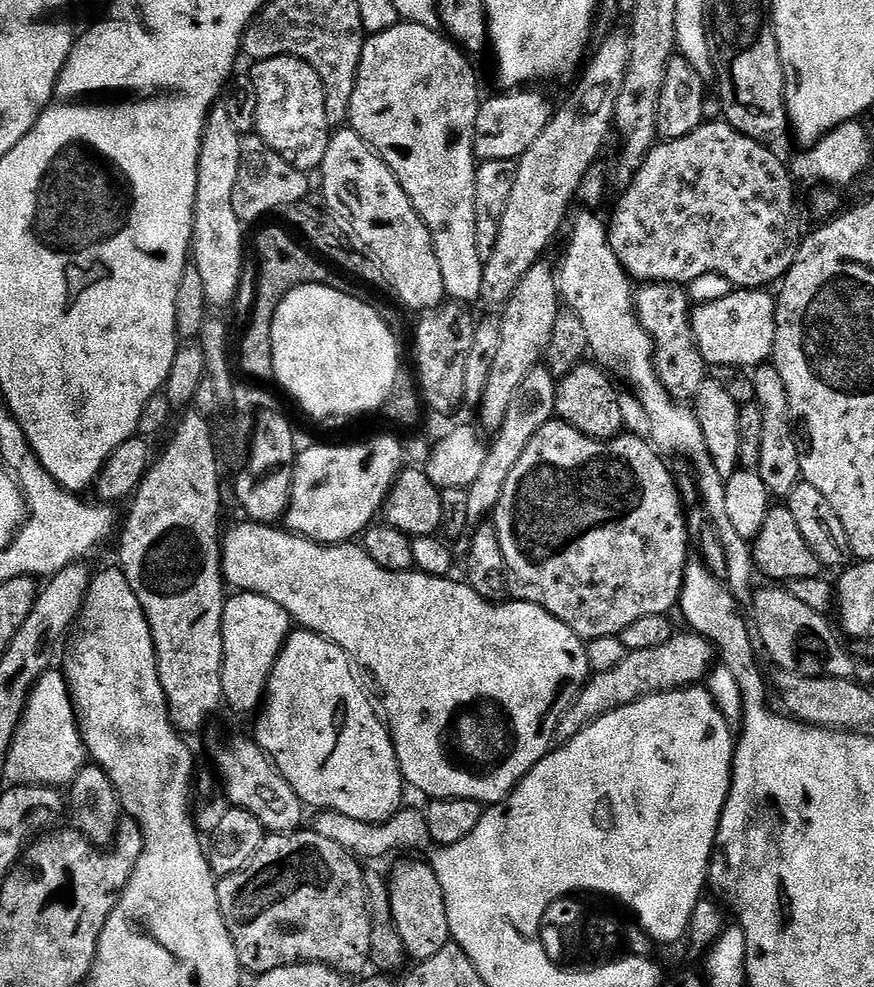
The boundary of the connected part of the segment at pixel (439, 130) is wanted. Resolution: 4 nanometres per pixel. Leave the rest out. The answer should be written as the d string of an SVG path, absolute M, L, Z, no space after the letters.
M399 22L388 28L385 32L369 35L364 42L364 49L360 58L360 65L356 74L352 93L348 102L348 119L353 132L360 135L360 139L368 143L368 147L380 156L386 166L398 178L402 190L410 198L414 210L422 218L422 222L430 230L430 238L434 246L434 254L438 260L438 270L442 270L442 286L445 297L449 301L459 302L465 306L471 305L471 300L480 300L484 289L484 260L478 254L476 245L476 165L478 163L475 152L472 151L472 139L474 138L474 126L478 118L478 110L482 103L482 95L476 89L476 76L468 72L469 57L447 35L436 33L435 27L427 24L413 24L411 22Z

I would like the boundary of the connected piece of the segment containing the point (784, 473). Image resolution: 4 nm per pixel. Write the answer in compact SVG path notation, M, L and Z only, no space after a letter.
M765 362L751 373L754 396L758 410L762 414L762 454L758 469L758 480L765 484L765 490L773 497L786 498L798 483L801 483L800 453L797 433L790 402L786 394L786 386L782 382L782 374L778 374L775 363Z

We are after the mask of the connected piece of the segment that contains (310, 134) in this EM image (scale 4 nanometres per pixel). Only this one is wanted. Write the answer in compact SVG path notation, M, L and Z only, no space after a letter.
M275 56L251 65L254 94L258 96L255 135L260 136L286 162L309 174L324 161L330 125L326 118L326 102L318 74L297 56Z

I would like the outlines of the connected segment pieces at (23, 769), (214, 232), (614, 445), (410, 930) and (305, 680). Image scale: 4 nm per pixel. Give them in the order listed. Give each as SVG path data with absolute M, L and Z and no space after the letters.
M53 668L40 676L32 687L23 717L16 727L11 748L7 752L2 776L5 776L11 787L42 785L62 788L71 785L78 770L84 767L87 760L87 748L81 738L68 684L63 673Z
M222 106L208 113L198 154L198 186L196 201L192 207L191 255L198 274L202 274L202 286L206 286L209 305L224 308L236 296L240 288L240 271L244 268L244 232L242 222L234 214L232 198L234 178L238 178L238 158L242 156L241 133L234 130L230 114Z
M553 418L530 438L529 444L522 451L522 456L515 462L510 474L506 475L501 497L496 504L494 511L496 541L504 559L507 591L515 599L542 606L542 610L546 610L554 618L570 626L570 630L574 630L574 634L578 634L585 642L594 638L619 636L623 628L630 626L630 622L638 622L638 618L646 618L646 614L668 616L671 608L673 611L677 607L680 589L683 587L684 569L689 559L688 548L690 552L690 537L685 511L680 510L682 496L678 491L677 481L675 479L672 481L671 474L664 469L663 462L659 460L661 457L657 449L647 439L644 440L627 434L621 434L607 442L594 440L584 436L577 428L572 428L563 420Z
M404 860L393 870L392 876L387 877L387 881L392 923L402 938L405 953L411 959L413 956L416 962L434 958L442 946L450 943L446 898L442 894L442 882L438 882L438 874L434 874L431 863Z
M307 630L289 631L288 640L282 646L282 650L278 654L278 658L274 662L274 668L268 678L266 687L266 695L262 700L262 707L259 709L256 720L256 733L254 739L260 745L269 759L275 764L277 771L280 772L282 778L286 780L297 792L297 796L305 805L312 810L323 810L326 812L337 812L338 814L346 814L346 818L358 818L362 822L370 822L371 824L381 824L383 820L388 820L401 807L400 795L406 789L406 781L400 774L398 766L398 758L396 751L392 745L392 734L388 731L388 725L382 719L381 713L372 709L372 704L368 701L366 693L360 689L360 684L356 681L356 676L352 673L354 669L354 661L351 656L333 644L331 640L320 636L316 632Z

